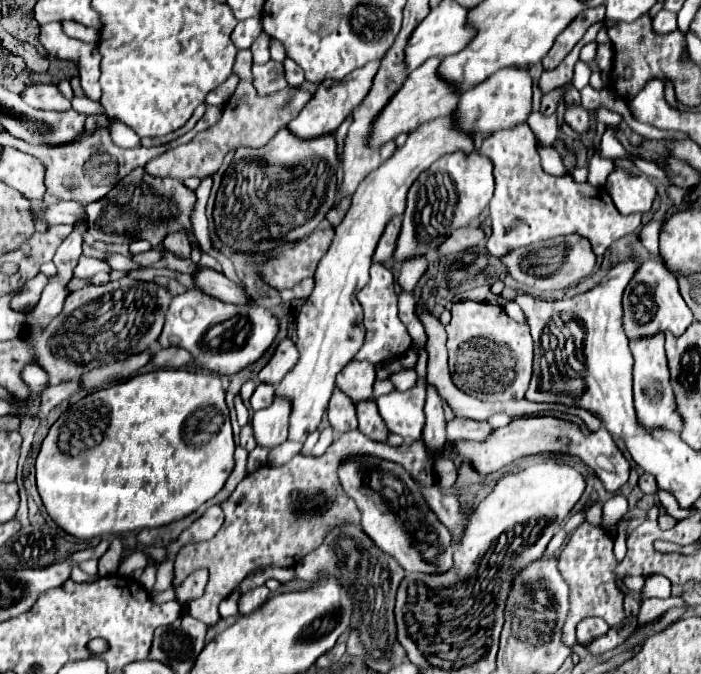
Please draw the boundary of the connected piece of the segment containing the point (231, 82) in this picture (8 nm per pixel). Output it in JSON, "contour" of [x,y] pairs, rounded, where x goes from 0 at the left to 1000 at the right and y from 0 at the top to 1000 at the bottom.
{"contour":[[[332,111],[318,126],[312,126],[310,132],[304,132],[298,138],[298,144],[292,147],[292,156],[318,156],[330,144],[330,138],[335,135],[335,129],[338,129],[338,114]]]}

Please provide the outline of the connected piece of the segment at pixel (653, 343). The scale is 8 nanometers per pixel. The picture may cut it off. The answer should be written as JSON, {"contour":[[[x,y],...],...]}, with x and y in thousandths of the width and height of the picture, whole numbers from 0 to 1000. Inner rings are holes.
{"contour":[[[937,494],[923,503],[912,503],[900,509],[900,524],[906,530],[903,545],[903,586],[906,586],[906,610],[917,631],[923,634],[951,634],[957,639],[971,639],[974,622],[963,607],[963,592],[956,570],[956,556],[949,527],[949,496]]]}

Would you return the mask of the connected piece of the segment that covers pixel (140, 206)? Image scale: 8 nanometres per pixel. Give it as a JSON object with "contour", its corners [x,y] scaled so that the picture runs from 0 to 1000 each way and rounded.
{"contour":[[[198,248],[164,274],[161,295],[141,295],[124,307],[127,346],[147,361],[187,361],[207,355],[218,366],[224,366],[241,346],[264,343],[270,361],[284,364],[272,337],[272,316],[278,298],[278,286],[267,280],[258,269],[221,266],[213,257],[207,257],[204,248]]]}

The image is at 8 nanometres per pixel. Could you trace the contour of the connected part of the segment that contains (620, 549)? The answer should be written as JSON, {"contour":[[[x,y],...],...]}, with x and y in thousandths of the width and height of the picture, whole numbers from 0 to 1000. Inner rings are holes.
{"contour":[[[893,776],[882,777],[882,794],[880,800],[877,800],[877,829],[880,832],[886,832],[889,826],[892,826],[892,820],[894,820],[894,812],[892,812],[892,782]]]}

